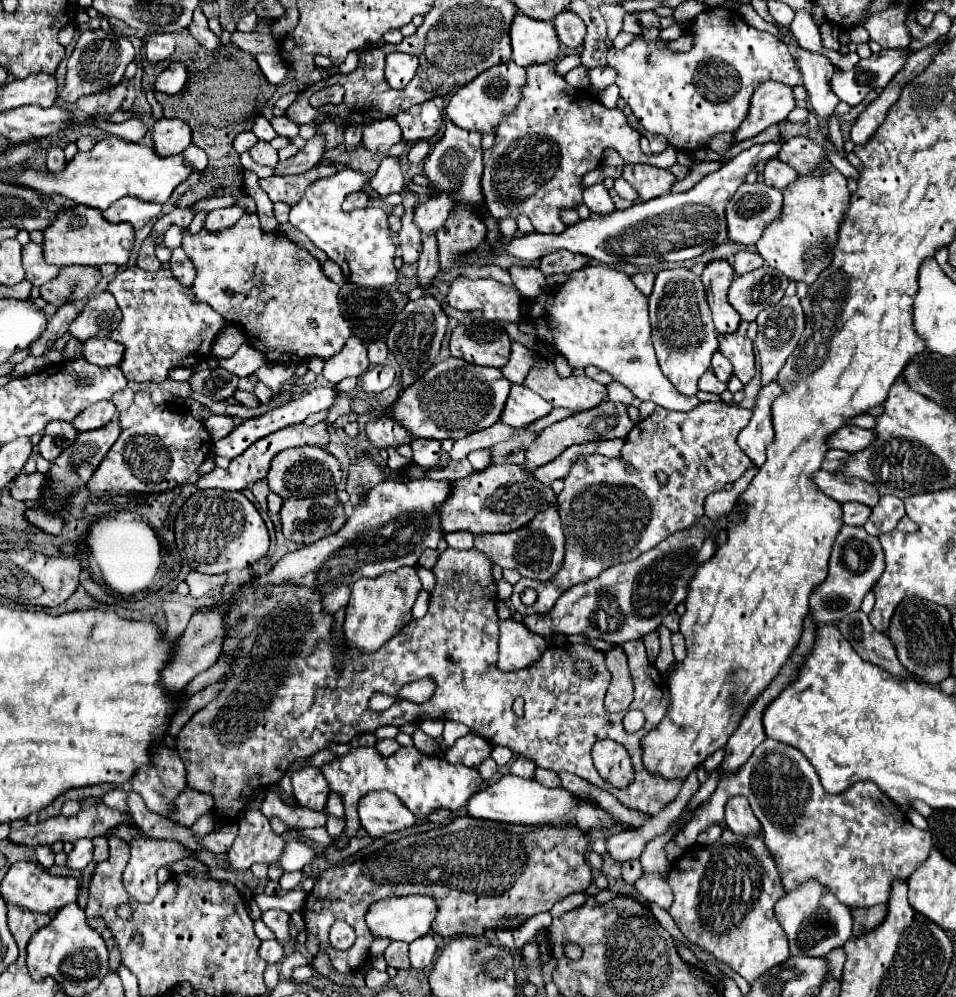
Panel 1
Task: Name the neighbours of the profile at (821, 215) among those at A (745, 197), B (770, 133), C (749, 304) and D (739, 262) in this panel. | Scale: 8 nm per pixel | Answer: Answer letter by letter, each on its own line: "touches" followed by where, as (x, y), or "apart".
A: touches (774, 219)
B: apart
C: touches (779, 271)
D: touches (762, 257)

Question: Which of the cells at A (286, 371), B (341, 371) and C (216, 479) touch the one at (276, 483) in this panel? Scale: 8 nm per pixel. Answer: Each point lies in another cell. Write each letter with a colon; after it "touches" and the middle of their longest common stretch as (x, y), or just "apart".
A: apart
B: apart
C: touches (291, 448)

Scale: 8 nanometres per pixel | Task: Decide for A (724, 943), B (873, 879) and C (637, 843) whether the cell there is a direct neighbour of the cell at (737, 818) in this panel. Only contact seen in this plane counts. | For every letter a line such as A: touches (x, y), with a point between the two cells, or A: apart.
A: touches (742, 833)
B: touches (748, 804)
C: apart

